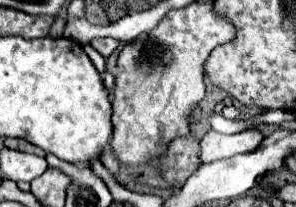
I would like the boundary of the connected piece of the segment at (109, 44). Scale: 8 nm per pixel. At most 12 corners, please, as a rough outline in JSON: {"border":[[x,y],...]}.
{"border":[[95,38],[91,44],[103,58],[109,58],[119,40]]}

